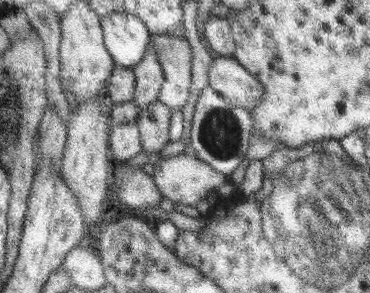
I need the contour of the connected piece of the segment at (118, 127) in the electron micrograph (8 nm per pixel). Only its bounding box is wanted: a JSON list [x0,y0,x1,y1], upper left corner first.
[110,121,145,162]

